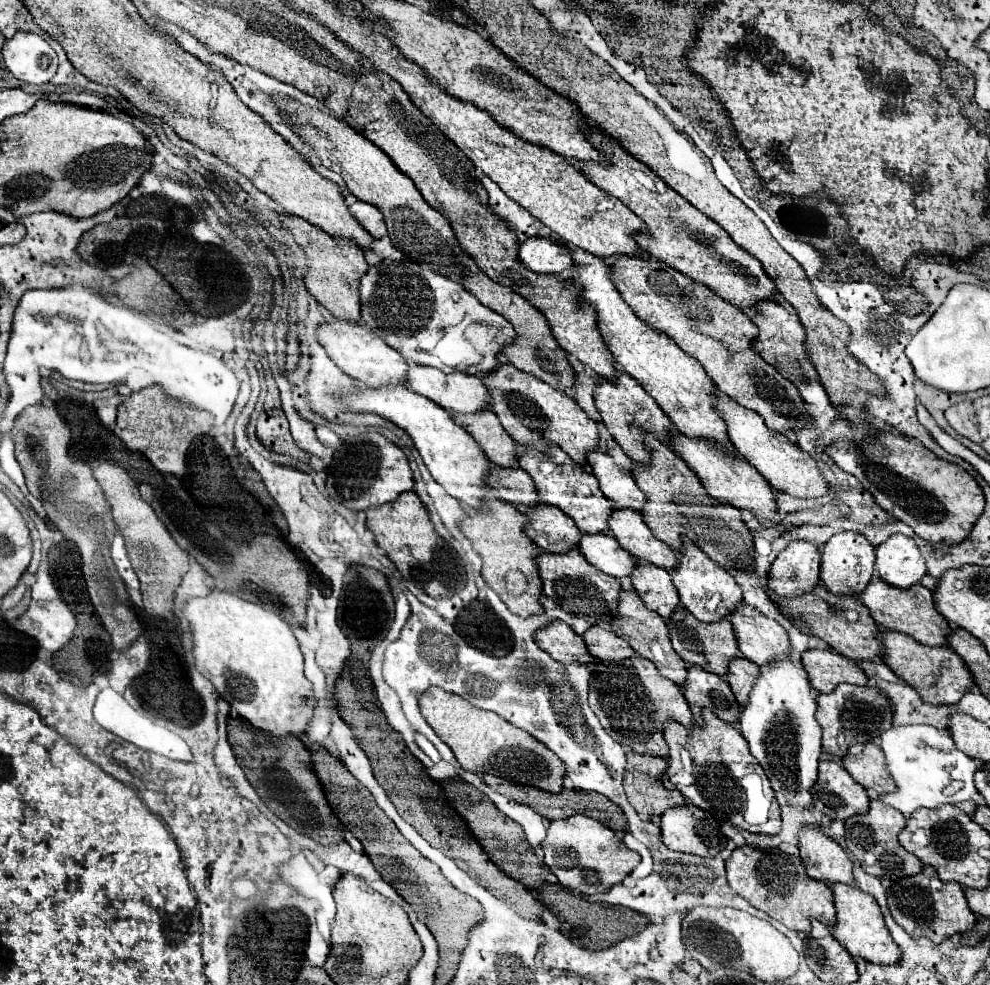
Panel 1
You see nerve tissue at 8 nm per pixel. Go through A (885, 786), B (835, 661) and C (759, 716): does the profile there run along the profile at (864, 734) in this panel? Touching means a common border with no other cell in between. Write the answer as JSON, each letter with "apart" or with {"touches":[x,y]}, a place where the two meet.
{"A":{"touches":[855,742]},"B":{"touches":[845,682]},"C":{"touches":[818,724]}}

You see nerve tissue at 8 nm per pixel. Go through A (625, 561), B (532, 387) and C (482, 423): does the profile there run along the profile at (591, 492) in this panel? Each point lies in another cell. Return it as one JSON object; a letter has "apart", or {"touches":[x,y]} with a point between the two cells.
{"A":{"touches":[594,532]},"B":{"touches":[560,448]},"C":{"touches":[517,456]}}

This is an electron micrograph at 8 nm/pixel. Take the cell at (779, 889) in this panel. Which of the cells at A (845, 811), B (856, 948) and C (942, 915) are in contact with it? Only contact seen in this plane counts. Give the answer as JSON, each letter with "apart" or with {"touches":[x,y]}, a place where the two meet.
{"A":"apart","B":{"touches":[833,905]},"C":"apart"}

